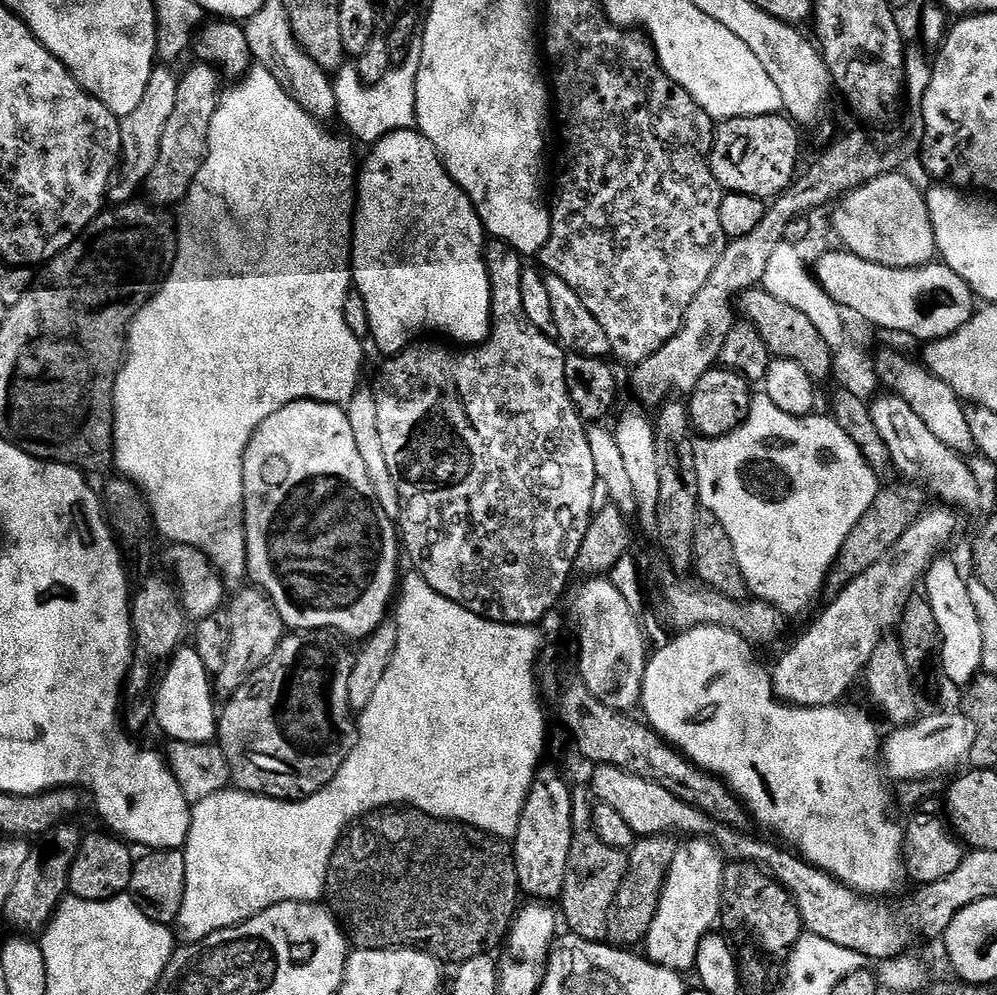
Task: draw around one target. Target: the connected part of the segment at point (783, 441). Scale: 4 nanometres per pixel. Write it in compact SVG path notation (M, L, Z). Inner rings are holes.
M756 394L752 397L748 417L730 435L700 438L695 441L699 507L705 512L714 514L714 518L718 518L718 522L722 522L726 534L730 534L731 545L734 546L734 554L740 572L744 575L747 591L755 599L764 600L767 604L774 605L788 618L806 611L819 598L820 591L825 591L828 574L832 571L832 565L840 557L840 551L846 538L850 538L850 530L854 530L854 526L858 526L858 518L862 518L862 514L866 514L866 510L870 510L870 502L874 502L874 498L880 493L882 487L882 481L876 477L879 476L877 469L868 464L866 458L859 452L858 446L855 445L854 439L839 428L838 422L833 420L831 415L820 415L791 416L786 414L786 410L778 410L778 406L774 406L774 402L770 402L768 395Z

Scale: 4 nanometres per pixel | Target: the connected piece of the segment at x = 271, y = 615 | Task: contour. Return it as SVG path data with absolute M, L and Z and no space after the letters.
M247 586L236 597L229 599L226 609L229 614L229 642L225 650L225 662L220 673L214 676L215 689L225 696L232 695L257 672L278 650L286 635L286 625L278 614L274 602L265 592L255 586Z

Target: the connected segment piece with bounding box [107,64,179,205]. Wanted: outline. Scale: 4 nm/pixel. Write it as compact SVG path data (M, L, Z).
M157 65L151 72L150 84L146 86L145 97L142 98L142 106L134 110L130 117L121 119L120 122L120 161L118 172L124 177L117 179L109 187L107 199L113 205L126 204L133 199L132 196L141 189L144 181L148 179L150 171L158 162L158 153L161 150L162 133L166 128L167 119L174 114L176 98L178 98L177 82L179 77L173 73L167 65Z

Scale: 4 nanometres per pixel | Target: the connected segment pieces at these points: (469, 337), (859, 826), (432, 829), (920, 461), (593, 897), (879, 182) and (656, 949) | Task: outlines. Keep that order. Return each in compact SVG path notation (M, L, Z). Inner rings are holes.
M400 129L386 134L381 140L371 145L368 157L363 157L362 167L358 172L358 195L356 215L352 229L352 283L355 295L360 295L364 303L364 312L368 315L368 332L381 352L381 357L391 358L415 345L427 332L437 332L448 340L457 340L460 346L483 344L492 333L492 287L488 281L488 262L486 259L486 233L484 223L478 218L470 198L452 181L448 171L436 152L435 146L418 130Z
M703 624L702 626L698 626L697 628L690 628L679 633L680 636L677 640L672 640L669 644L664 644L660 649L653 651L648 658L648 665L646 666L646 670L644 671L644 677L642 678L642 686L640 687L640 702L638 705L639 711L644 711L643 719L646 721L649 728L652 731L657 732L662 739L664 739L672 748L674 748L677 752L680 753L684 759L691 761L696 765L697 768L702 772L707 772L721 780L724 781L725 784L728 785L729 788L732 789L733 792L736 793L737 796L740 797L740 803L744 805L745 809L750 813L751 819L753 821L757 820L758 823L761 824L764 828L769 828L772 832L777 832L778 835L781 836L779 839L783 841L785 845L789 849L795 850L800 859L807 860L809 864L813 864L814 867L820 868L826 874L830 874L834 879L840 880L846 885L847 888L853 888L856 892L860 892L863 896L869 898L888 898L891 897L891 892L896 892L900 888L900 883L905 883L906 880L906 869L904 866L904 828L902 827L901 821L900 824L898 821L892 817L892 804L894 808L894 796L890 791L888 792L888 784L889 781L886 779L885 773L882 771L882 735L880 736L880 732L876 729L876 724L871 720L870 717L867 716L866 713L863 712L860 708L844 708L845 706L841 706L840 704L831 704L830 706L826 706L825 708L800 708L797 704L786 704L783 700L777 696L776 691L772 689L772 674L771 671L766 667L763 668L762 665L759 664L758 661L755 660L754 657L751 656L750 646L749 644L738 634L734 634L730 630L726 630L722 626L710 626L709 624Z
M408 800L384 801L383 804L374 804L371 808L356 813L352 819L345 821L336 839L340 844L331 856L329 868L329 887L331 892L334 892L328 901L328 906L333 911L328 920L338 924L336 928L340 935L347 938L355 949L427 948L427 951L441 963L452 962L454 966L458 966L478 955L491 953L496 947L499 949L507 941L512 921L515 920L520 906L518 898L521 899L522 896L518 882L516 853L509 841L500 840L477 828L469 828L467 824L458 824L454 820L440 820L437 816L426 814L416 801Z
M895 394L887 395L872 400L870 407L874 425L878 428L882 441L889 447L891 465L897 467L904 478L911 477L908 475L913 472L917 476L913 477L923 482L931 495L933 492L940 499L937 501L957 509L974 507L980 500L980 484L976 481L975 474L968 469L967 462L954 449L947 448L949 445L930 431L930 426L926 426L926 422L914 414L904 399Z
M576 788L572 794L572 845L570 846L570 854L568 855L568 869L566 870L566 882L564 883L564 895L562 897L562 905L564 904L564 916L562 912L562 920L568 923L567 931L578 936L591 937L592 924L600 930L607 929L609 919L612 915L612 906L616 902L616 892L622 886L624 876L628 872L627 855L618 850L614 850L610 846L606 846L606 842L602 842L602 838L598 838L596 828L592 824L592 806L594 800L590 795L589 789Z
M897 170L894 172L888 172L885 176L879 176L874 178L870 183L862 185L860 188L853 188L851 192L847 193L835 205L836 213L832 216L832 228L836 231L836 236L841 240L843 247L847 251L853 252L858 258L866 258L866 262L874 262L875 264L881 264L882 266L890 266L891 268L920 268L924 264L933 263L937 259L938 253L936 251L936 239L934 238L934 230L932 229L932 223L930 222L930 214L928 213L928 201L923 191L919 192L916 189L916 184L908 176L903 176L903 171Z
M692 838L677 847L660 892L656 917L646 937L647 959L681 974L687 973L687 968L695 969L699 943L721 919L725 867L725 857L711 839Z

